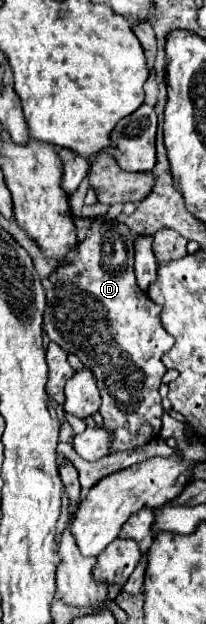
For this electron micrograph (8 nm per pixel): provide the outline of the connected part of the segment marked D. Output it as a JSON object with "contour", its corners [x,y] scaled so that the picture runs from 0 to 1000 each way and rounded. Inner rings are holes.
{"contour":[[[519,343],[451,346],[413,381],[374,394],[374,404],[316,410],[238,449],[257,458],[228,465],[209,529],[248,548],[277,548],[296,558],[364,567],[451,596],[500,638],[481,660],[510,673],[510,689],[549,696],[529,724],[646,721],[733,708],[772,699],[791,667],[772,619],[811,593],[791,590],[782,574],[840,554],[840,542],[801,532],[801,526],[782,526],[782,513],[762,513],[762,487],[743,487],[743,481],[723,481],[655,452],[646,375],[617,359],[578,349],[529,349]]]}

